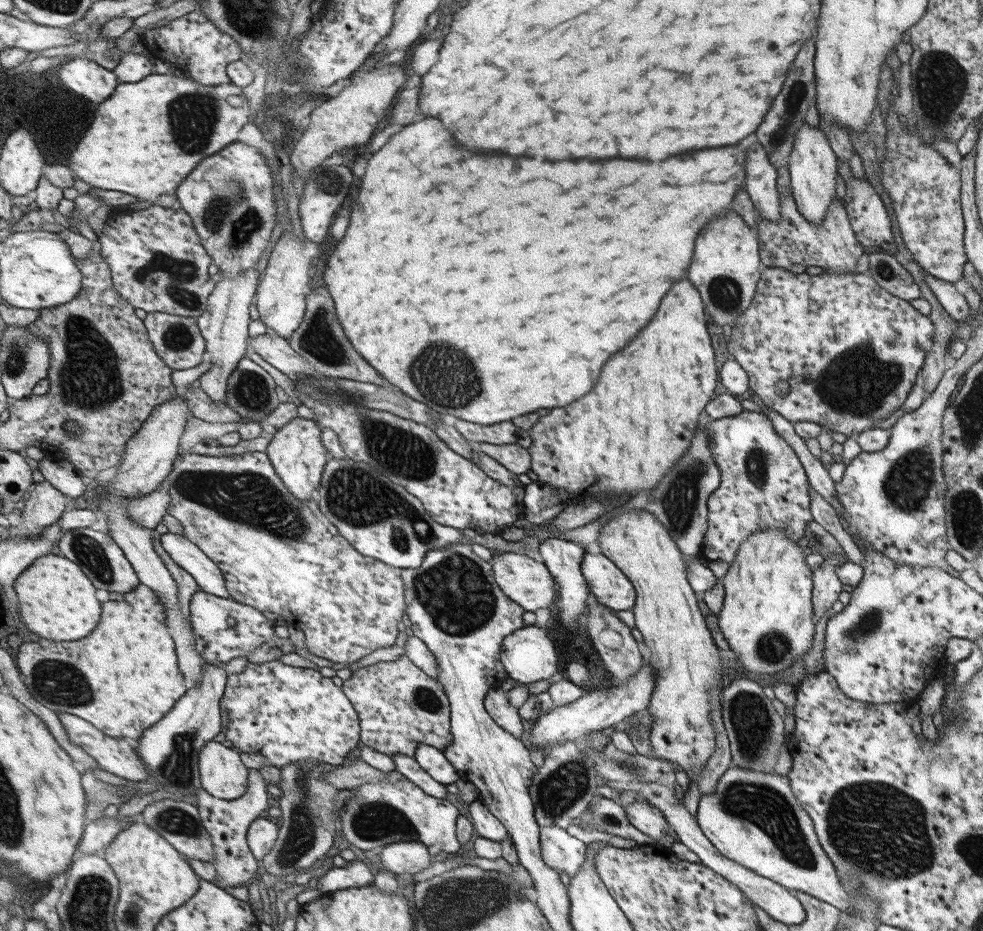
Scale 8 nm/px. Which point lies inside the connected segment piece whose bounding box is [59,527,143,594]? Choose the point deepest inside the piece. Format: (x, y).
(108, 563)

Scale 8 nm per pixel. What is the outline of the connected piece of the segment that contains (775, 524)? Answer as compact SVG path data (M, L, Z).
M743 410L740 414L708 420L707 433L711 438L711 453L721 474L720 486L707 500L707 531L704 535L701 556L709 561L722 560L732 564L741 544L753 534L769 528L785 530L790 540L798 542L805 536L806 524L812 520L806 470L800 464L800 456L792 446L776 432L773 419L766 413Z

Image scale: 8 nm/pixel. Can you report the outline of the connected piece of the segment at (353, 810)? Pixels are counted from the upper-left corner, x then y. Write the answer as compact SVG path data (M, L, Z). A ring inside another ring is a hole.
M396 769L386 774L387 778L382 782L376 784L367 782L358 786L354 789L356 796L350 798L344 805L342 824L346 839L365 852L392 843L413 842L425 844L427 847L440 846L444 852L448 853L460 853L460 842L456 840L456 818L458 818L456 804L450 804L450 801L445 798L440 800L426 794L421 787L410 782Z

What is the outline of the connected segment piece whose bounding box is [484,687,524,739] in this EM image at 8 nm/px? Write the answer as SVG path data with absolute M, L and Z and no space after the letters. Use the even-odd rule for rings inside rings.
M501 687L490 688L484 698L484 709L488 715L515 738L522 738L524 724L518 715L518 709L509 703L509 692Z

